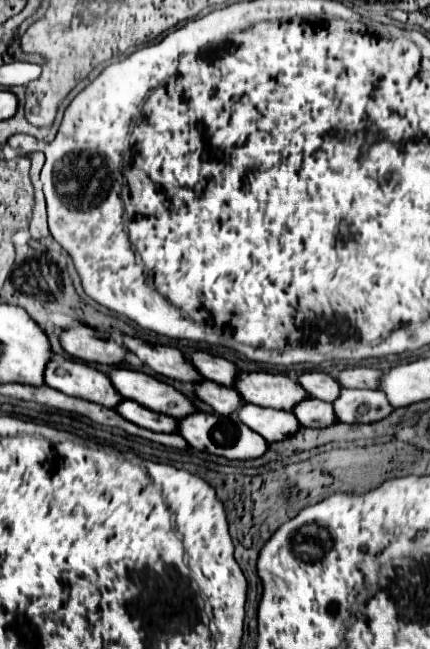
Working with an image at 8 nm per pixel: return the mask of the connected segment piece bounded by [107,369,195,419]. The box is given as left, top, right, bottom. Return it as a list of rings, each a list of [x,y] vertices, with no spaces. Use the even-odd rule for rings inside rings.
[[[113,369],[107,373],[107,377],[123,399],[137,401],[139,405],[153,409],[155,413],[181,419],[195,411],[193,403],[185,395],[151,375],[131,369]]]

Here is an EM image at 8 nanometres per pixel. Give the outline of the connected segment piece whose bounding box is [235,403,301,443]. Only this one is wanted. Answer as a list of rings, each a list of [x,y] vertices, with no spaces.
[[[245,403],[237,411],[237,417],[255,433],[259,433],[265,441],[281,441],[289,437],[289,433],[297,431],[301,425],[289,411],[279,409],[263,409],[259,405]]]

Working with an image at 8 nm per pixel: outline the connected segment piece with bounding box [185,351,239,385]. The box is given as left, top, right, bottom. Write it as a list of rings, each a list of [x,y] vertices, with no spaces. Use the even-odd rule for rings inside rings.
[[[195,351],[195,353],[189,353],[185,355],[187,361],[209,381],[215,381],[215,383],[221,383],[221,385],[233,385],[233,379],[235,379],[235,373],[239,373],[235,369],[233,363],[229,363],[227,359],[223,357],[215,357],[215,355],[209,355],[205,351]]]

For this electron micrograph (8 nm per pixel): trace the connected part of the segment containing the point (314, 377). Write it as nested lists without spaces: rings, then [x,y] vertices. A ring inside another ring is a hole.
[[[303,373],[297,377],[297,383],[307,391],[309,397],[321,401],[335,401],[341,387],[329,373]]]

